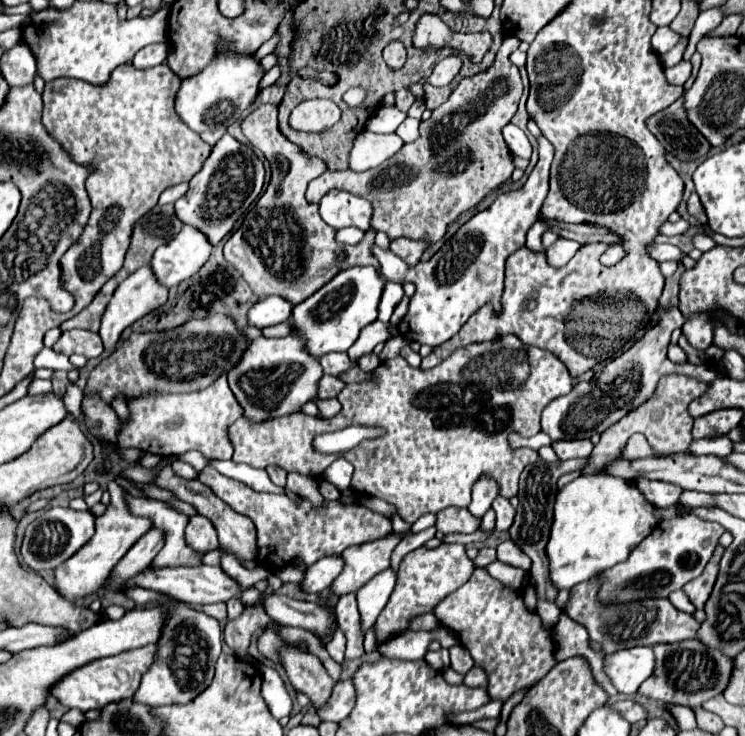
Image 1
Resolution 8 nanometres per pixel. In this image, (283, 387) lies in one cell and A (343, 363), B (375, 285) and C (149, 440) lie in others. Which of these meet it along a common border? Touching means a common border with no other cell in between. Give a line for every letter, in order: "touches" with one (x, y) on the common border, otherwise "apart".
A: touches (320, 365)
B: touches (306, 345)
C: touches (234, 395)

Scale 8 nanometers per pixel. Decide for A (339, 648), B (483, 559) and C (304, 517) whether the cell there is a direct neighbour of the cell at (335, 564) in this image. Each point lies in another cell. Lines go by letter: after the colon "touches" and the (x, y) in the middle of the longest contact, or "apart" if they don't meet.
A: apart
B: apart
C: touches (323, 557)

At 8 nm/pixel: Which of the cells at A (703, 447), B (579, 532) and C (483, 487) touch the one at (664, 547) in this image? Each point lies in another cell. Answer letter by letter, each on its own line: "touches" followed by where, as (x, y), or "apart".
A: apart
B: touches (630, 552)
C: apart

